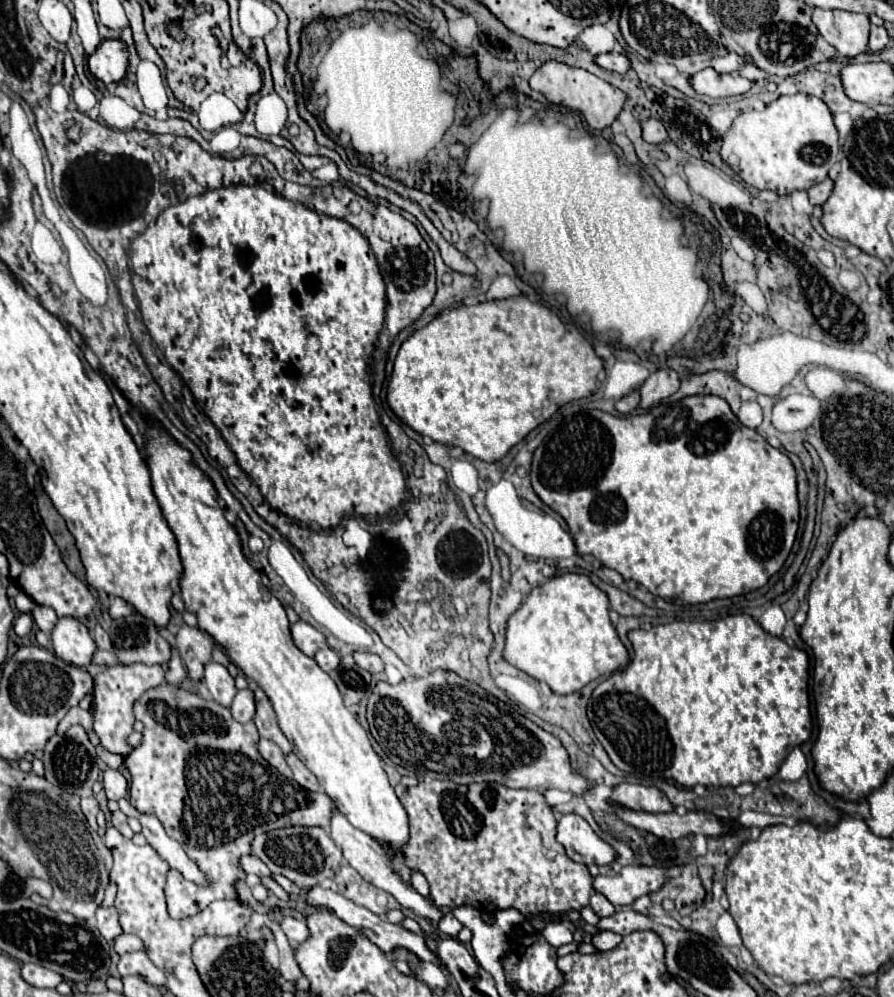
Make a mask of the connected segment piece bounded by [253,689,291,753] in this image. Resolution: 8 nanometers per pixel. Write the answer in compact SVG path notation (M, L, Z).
M261 689L255 691L255 707L257 707L257 711L255 711L255 719L253 721L255 721L257 729L259 729L259 735L269 739L269 741L273 741L273 743L277 743L283 753L291 753L291 743L287 741L287 737L277 727L275 711L273 711L267 695Z

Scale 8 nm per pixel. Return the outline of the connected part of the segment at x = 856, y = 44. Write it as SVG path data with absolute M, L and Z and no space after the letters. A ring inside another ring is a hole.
M813 9L813 23L827 43L831 43L839 55L857 57L867 51L869 17L863 13L849 13L839 9Z

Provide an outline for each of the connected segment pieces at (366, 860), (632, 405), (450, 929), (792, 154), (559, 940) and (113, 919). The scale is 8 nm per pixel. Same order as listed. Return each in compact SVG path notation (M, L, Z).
M333 809L329 833L331 833L331 839L333 839L333 841L339 845L339 849L343 851L343 857L349 861L349 865L351 865L353 869L357 869L357 871L361 873L361 877L363 877L365 881L369 881L369 883L373 883L375 887L379 887L379 889L391 893L403 907L413 909L413 911L415 911L417 915L421 915L421 917L427 917L427 919L431 919L431 921L439 921L439 919L443 917L443 913L433 905L433 901L423 899L413 887L409 887L409 885L401 879L401 875L395 871L393 863L387 863L387 855L383 855L383 847L379 847L379 843L375 843L375 839L371 839L367 833L355 829L355 827L347 821L347 817L345 817L341 811L337 811L337 809Z
M633 391L631 395L619 399L619 401L615 403L615 409L625 415L625 413L631 413L633 409L637 409L637 405L639 405L639 391Z
M447 913L447 915L439 921L437 929L439 929L441 933L447 933L447 935L451 935L451 937L457 937L457 933L463 929L463 925L453 917L453 913Z
M803 93L783 95L767 105L765 111L739 113L723 137L721 157L737 175L741 175L747 185L759 191L769 189L779 195L791 195L797 189L809 189L811 185L827 179L827 169L839 159L839 139L831 111L821 99Z
M559 921L549 923L541 933L545 935L545 939L547 939L553 947L561 947L561 945L573 941L573 933L571 933L571 929L569 929L565 923L559 923Z
M99 907L95 917L97 917L97 929L99 929L99 933L101 933L107 941L113 941L115 937L119 937L119 935L123 933L123 929L121 929L121 925L119 925L119 917L117 917L115 907L109 907L109 909Z

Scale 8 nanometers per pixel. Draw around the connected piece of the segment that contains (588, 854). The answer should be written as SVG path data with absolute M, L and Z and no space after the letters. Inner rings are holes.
M563 813L559 817L557 841L563 843L571 859L585 865L611 865L615 859L615 851L601 837L595 835L595 831L583 817L575 813Z

